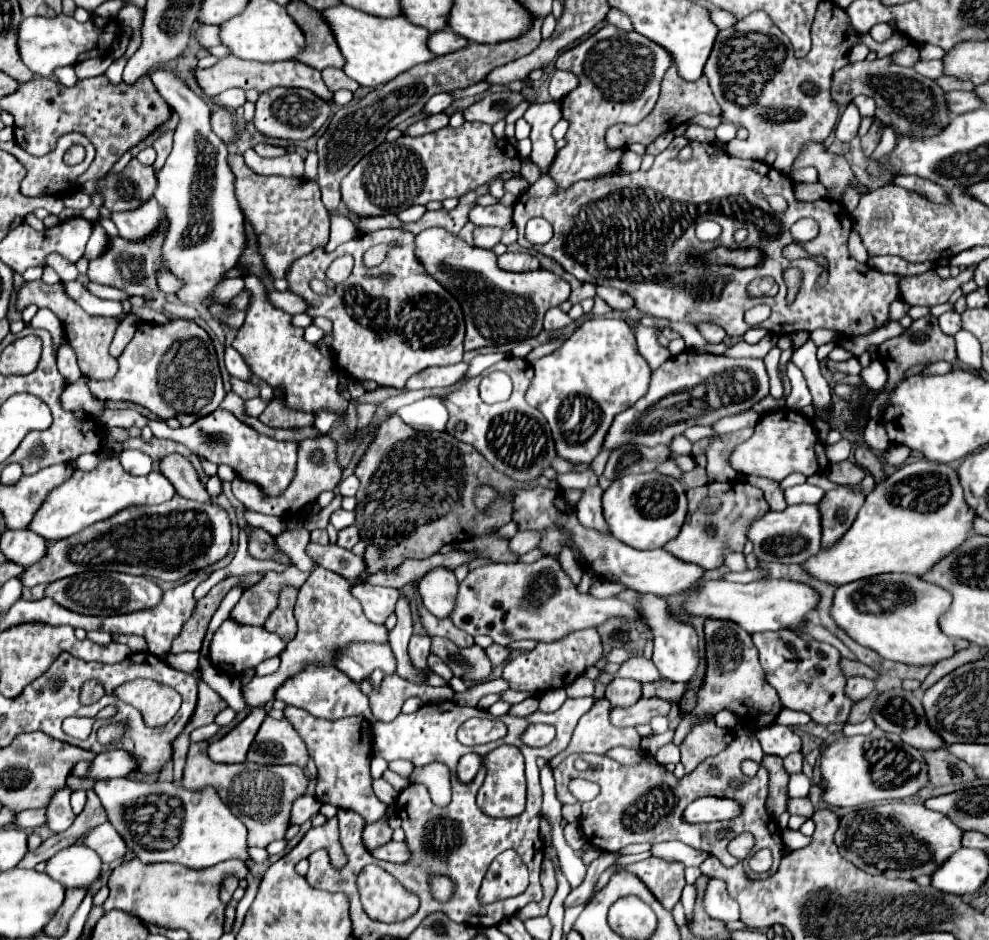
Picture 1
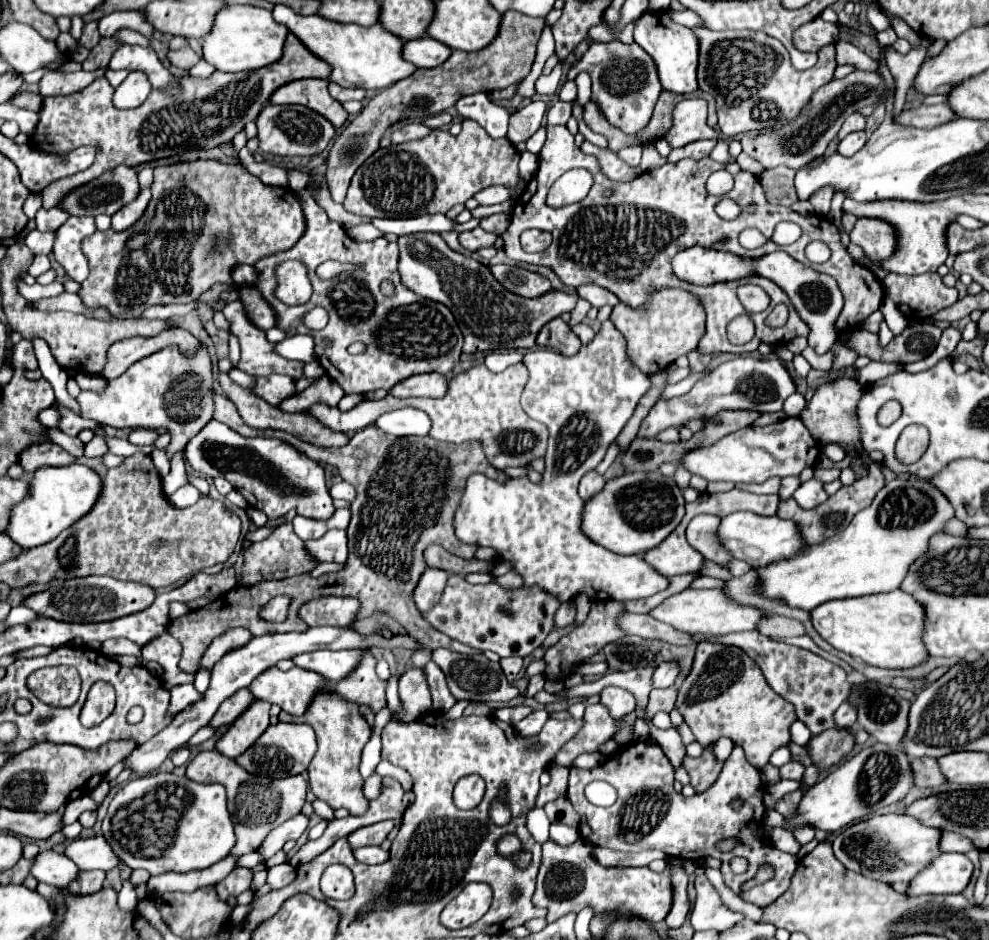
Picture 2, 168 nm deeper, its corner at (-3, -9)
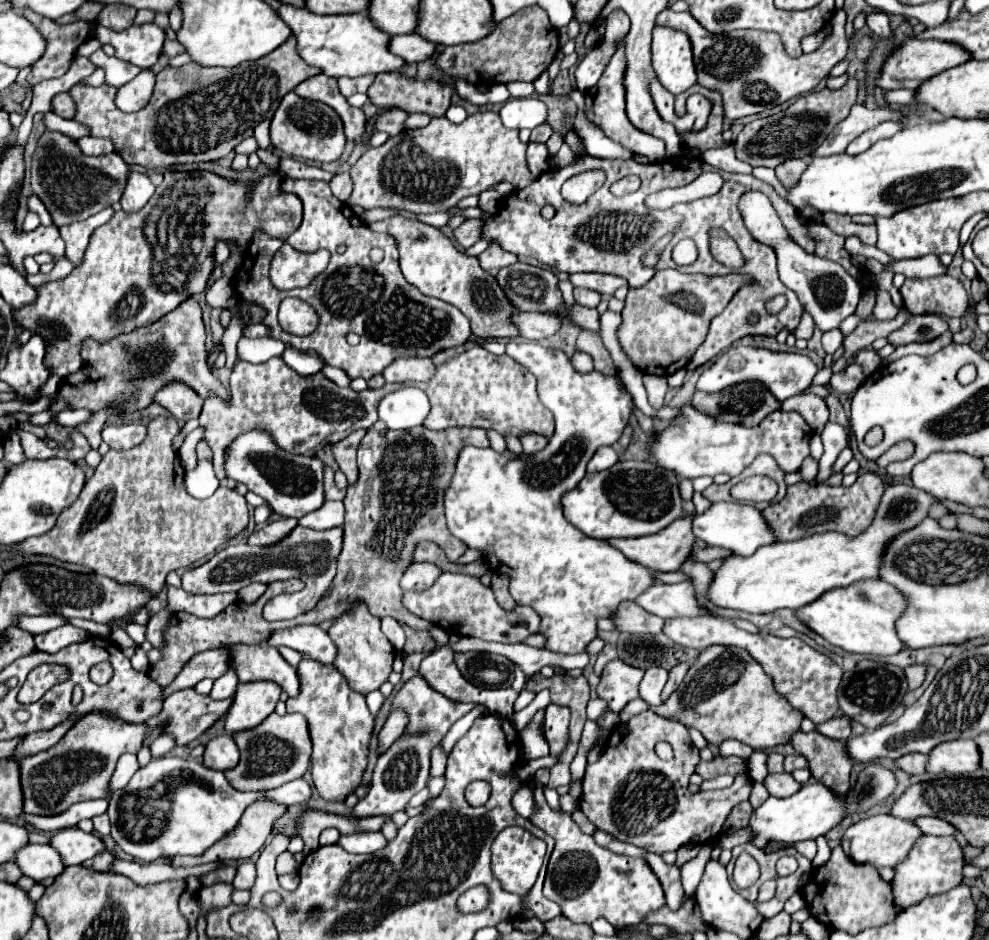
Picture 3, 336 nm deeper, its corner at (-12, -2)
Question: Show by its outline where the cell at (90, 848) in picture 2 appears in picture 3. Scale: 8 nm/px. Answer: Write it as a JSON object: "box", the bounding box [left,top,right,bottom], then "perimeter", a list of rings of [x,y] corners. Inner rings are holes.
{"box":[50,828,106,866],"perimeter":[[[80,828],[60,830],[50,844],[62,854],[66,866],[82,864],[84,860],[90,860],[92,856],[98,856],[100,852],[106,850],[106,844],[102,842],[100,836],[96,836],[94,832],[86,834]]]}

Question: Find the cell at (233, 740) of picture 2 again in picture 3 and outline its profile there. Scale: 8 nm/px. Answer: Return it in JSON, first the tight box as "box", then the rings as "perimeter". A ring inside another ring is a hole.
{"box":[226,682,280,734],"perimeter":[[[274,682],[240,684],[232,708],[226,714],[226,732],[234,734],[262,724],[276,710],[280,692],[280,686]]]}

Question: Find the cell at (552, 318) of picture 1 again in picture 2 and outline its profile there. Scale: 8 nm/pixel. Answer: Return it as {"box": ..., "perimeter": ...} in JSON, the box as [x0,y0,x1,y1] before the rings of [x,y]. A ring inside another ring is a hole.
{"box":[535,317,581,355],"perimeter":[[[561,317],[551,319],[547,325],[543,325],[543,329],[537,333],[535,343],[537,347],[555,349],[563,355],[575,355],[581,349],[579,337],[571,331],[571,327]]]}

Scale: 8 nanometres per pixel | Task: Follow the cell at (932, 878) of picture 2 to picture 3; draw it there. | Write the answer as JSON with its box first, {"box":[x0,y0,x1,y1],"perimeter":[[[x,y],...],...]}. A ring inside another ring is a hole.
{"box":[892,836,964,908],"perimeter":[[[922,836],[918,844],[912,848],[908,858],[896,866],[896,876],[892,880],[894,890],[894,904],[902,908],[910,908],[912,904],[918,904],[926,896],[942,894],[952,888],[956,888],[962,882],[962,870],[964,870],[964,852],[956,838],[952,836]]]}

